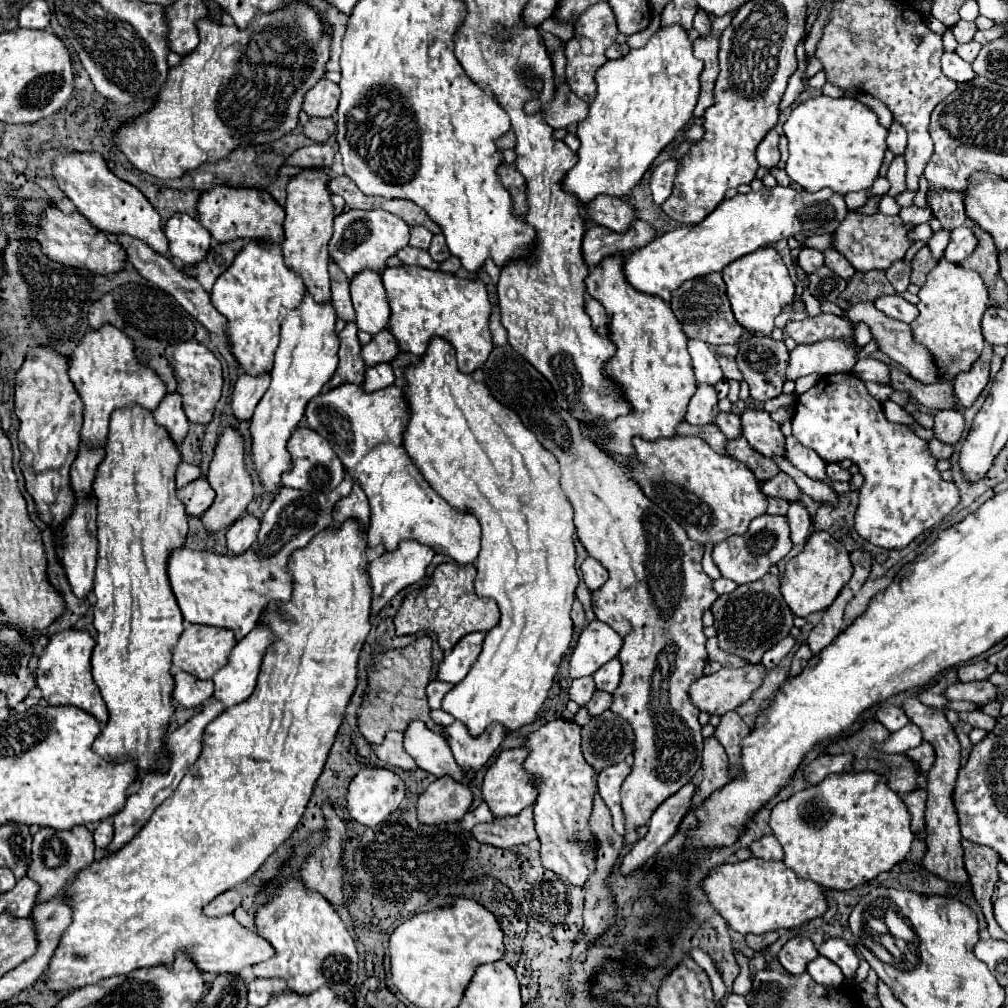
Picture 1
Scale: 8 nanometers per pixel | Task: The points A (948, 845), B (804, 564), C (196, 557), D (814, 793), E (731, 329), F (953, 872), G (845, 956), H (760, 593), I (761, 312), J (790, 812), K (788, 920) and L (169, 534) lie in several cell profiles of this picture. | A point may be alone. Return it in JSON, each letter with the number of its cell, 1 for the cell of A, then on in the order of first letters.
{"A":1,"B":2,"C":3,"D":4,"E":5,"F":1,"G":6,"H":7,"I":8,"J":4,"K":9,"L":10}

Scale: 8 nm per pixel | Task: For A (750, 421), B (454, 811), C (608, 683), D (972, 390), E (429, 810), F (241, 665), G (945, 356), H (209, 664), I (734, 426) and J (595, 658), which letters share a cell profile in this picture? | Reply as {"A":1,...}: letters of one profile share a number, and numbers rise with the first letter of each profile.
{"A":1,"B":2,"C":3,"D":4,"E":2,"F":5,"G":6,"H":7,"I":8,"J":9}

